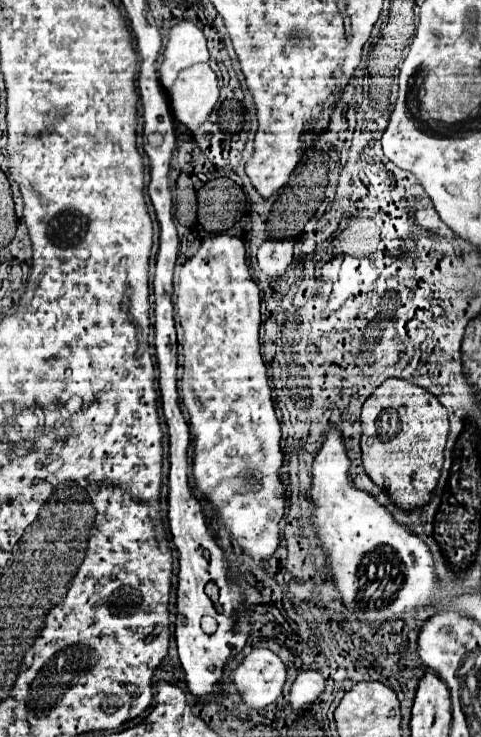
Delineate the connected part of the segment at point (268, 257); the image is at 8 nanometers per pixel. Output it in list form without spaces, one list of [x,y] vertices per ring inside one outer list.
[[[265,241],[257,251],[259,269],[267,275],[283,275],[293,261],[291,241]]]

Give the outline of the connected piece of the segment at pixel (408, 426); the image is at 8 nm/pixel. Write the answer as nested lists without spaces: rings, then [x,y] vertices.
[[[385,379],[361,409],[361,451],[367,475],[385,487],[391,499],[405,511],[429,503],[443,465],[443,449],[449,435],[447,411],[435,395],[405,379]]]

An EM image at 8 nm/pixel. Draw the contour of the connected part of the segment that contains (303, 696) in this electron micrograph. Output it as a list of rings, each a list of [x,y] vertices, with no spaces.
[[[313,669],[299,671],[291,687],[291,699],[289,699],[291,707],[303,709],[307,703],[313,703],[323,691],[325,691],[325,679],[319,671]]]

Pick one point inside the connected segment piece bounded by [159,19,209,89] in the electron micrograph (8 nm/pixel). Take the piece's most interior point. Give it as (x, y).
(186, 45)

